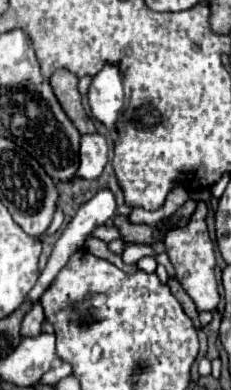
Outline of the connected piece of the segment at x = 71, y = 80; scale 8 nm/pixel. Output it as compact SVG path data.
M59 69L51 77L51 87L53 87L53 93L59 99L63 111L69 115L71 123L79 129L79 133L81 135L93 133L95 127L81 105L81 95L77 89L77 75L73 75L65 69Z

